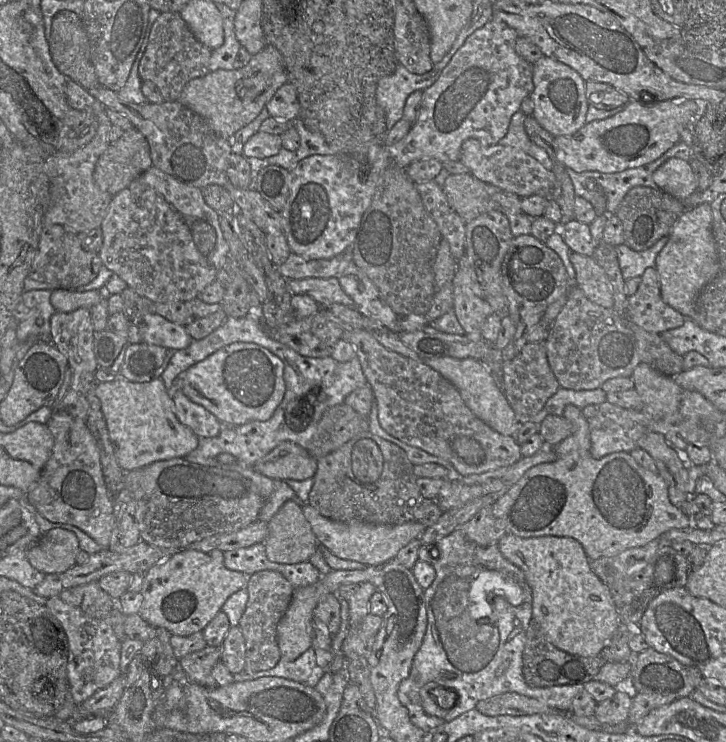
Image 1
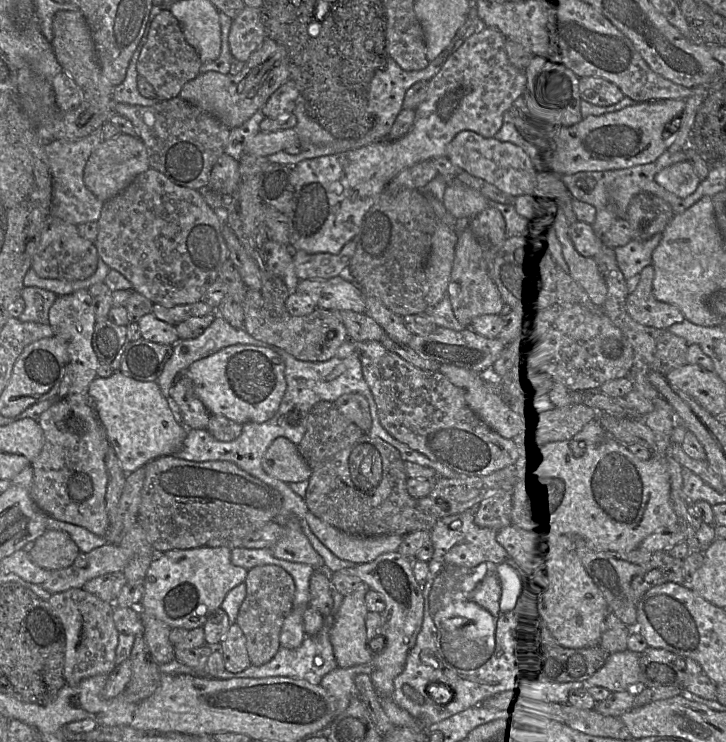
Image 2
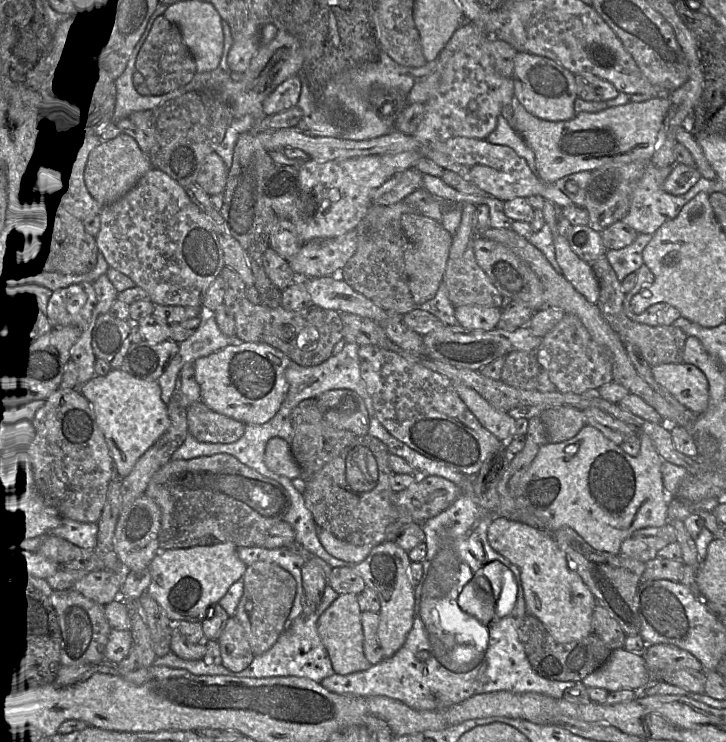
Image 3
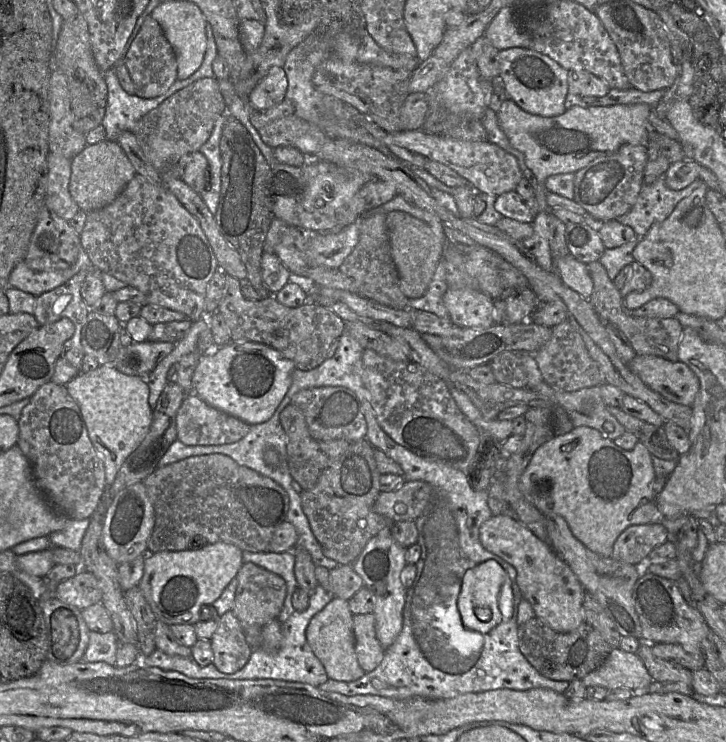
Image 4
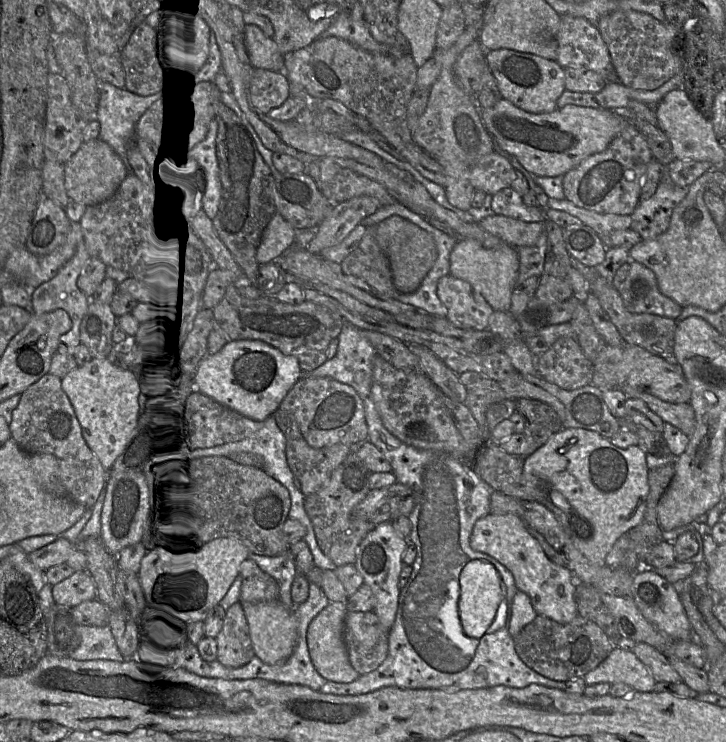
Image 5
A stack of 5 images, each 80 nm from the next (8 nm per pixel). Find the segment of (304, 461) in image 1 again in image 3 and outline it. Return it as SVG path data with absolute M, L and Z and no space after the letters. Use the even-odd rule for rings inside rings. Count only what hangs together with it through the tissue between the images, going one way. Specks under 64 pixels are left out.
M280 437L267 442L264 464L270 471L290 480L301 478L301 470L292 455L290 444Z

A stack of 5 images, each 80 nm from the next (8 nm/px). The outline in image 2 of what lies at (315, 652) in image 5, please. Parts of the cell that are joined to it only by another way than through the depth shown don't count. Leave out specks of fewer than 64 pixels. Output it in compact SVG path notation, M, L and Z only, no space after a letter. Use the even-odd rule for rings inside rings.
M362 584L344 596L338 611L330 619L329 639L337 666L350 668L370 664L372 654L367 644L365 618L368 613L365 595L370 590Z

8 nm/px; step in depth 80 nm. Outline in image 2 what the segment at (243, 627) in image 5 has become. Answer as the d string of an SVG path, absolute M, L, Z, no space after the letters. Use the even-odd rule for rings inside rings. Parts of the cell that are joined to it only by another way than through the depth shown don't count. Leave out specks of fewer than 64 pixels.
M230 624L227 634L219 644L226 671L242 672L251 665L245 636L237 624Z

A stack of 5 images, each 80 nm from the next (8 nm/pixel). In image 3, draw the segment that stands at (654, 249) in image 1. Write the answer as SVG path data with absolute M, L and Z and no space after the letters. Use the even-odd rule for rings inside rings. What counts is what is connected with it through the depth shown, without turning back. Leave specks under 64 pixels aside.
M638 233L635 240L621 249L607 250L605 253L619 281L636 271L644 264L643 250L652 238L652 234Z

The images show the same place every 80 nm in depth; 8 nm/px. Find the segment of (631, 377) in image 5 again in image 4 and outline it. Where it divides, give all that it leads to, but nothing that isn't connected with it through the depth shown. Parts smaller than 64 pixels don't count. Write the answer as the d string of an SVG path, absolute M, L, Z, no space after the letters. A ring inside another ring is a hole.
M636 355L628 363L628 368L651 390L677 404L692 407L700 389L698 377L680 361Z

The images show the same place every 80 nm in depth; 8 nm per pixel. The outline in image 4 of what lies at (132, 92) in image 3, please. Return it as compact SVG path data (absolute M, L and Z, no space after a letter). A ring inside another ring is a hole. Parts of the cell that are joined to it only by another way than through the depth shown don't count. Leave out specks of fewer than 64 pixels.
M113 69L103 73L108 89L106 112L102 121L106 130L106 140L117 140L123 131L134 132L135 126L144 115L173 95L141 98L129 94L121 87Z

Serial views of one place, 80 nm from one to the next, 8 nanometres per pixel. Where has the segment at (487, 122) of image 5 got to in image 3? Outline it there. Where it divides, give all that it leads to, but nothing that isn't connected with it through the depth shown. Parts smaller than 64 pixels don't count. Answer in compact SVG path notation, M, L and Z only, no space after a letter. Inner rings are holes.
M668 97L610 107L599 112L580 112L566 121L547 121L530 114L517 98L512 99L516 132L533 150L536 174L546 183L608 164L651 160L660 129L671 103Z

